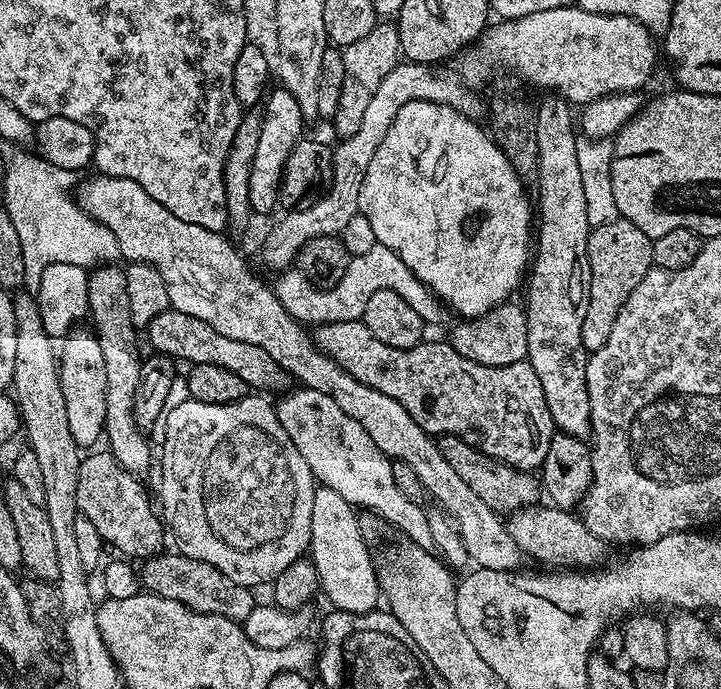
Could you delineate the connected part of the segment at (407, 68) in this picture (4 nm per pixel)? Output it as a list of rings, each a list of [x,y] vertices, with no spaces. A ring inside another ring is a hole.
[[[401,62],[382,78],[382,86],[370,98],[366,114],[362,118],[362,126],[358,126],[355,134],[343,137],[340,145],[334,148],[334,171],[326,191],[309,208],[289,211],[272,228],[272,233],[265,238],[264,264],[275,270],[288,270],[297,263],[301,250],[314,239],[323,236],[340,236],[346,229],[346,222],[360,211],[358,194],[362,190],[362,178],[366,174],[366,166],[370,166],[370,158],[374,158],[374,150],[382,146],[382,138],[386,138],[386,130],[390,130],[390,122],[406,106],[406,102],[425,100],[435,104],[448,104],[454,110],[469,118],[479,117],[479,95],[473,94],[455,75],[447,76],[444,72],[436,72],[435,67],[426,64]]]

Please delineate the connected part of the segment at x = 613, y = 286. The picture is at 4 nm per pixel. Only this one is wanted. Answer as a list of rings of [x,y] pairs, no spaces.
[[[623,218],[593,227],[588,239],[588,305],[586,318],[582,320],[582,342],[590,354],[606,346],[610,330],[614,330],[614,318],[618,318],[626,298],[634,294],[638,282],[642,282],[642,278],[646,278],[646,274],[653,268],[652,241],[646,234],[642,234],[642,230],[638,230],[638,226],[634,226],[634,222]]]

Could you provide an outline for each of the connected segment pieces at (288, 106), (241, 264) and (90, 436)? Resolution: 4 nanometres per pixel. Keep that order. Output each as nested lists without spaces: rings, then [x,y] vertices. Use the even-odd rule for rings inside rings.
[[[276,86],[267,93],[262,106],[262,130],[258,134],[258,150],[254,150],[248,193],[253,213],[277,211],[280,202],[280,184],[284,181],[286,166],[294,146],[305,135],[306,121],[294,94],[282,86]]]
[[[103,174],[93,177],[93,180],[86,181],[80,188],[80,207],[97,224],[103,224],[114,234],[114,238],[120,243],[120,256],[126,258],[125,261],[149,264],[158,270],[158,274],[162,274],[168,291],[169,305],[175,311],[190,314],[190,318],[202,318],[206,326],[214,326],[214,330],[218,330],[218,334],[226,334],[226,338],[250,342],[250,346],[262,346],[262,350],[266,350],[266,354],[278,361],[295,381],[301,380],[303,387],[332,396],[334,402],[338,402],[338,406],[342,406],[342,410],[346,410],[346,414],[350,414],[354,422],[361,424],[366,434],[370,434],[370,438],[374,438],[374,446],[378,446],[382,454],[386,454],[393,462],[406,462],[406,466],[410,466],[410,470],[418,474],[418,482],[422,482],[425,493],[431,499],[433,496],[441,504],[437,505],[452,517],[452,522],[460,531],[461,540],[468,551],[469,561],[476,568],[503,572],[516,572],[519,569],[522,553],[514,538],[510,538],[507,523],[502,519],[501,513],[486,506],[486,502],[482,502],[482,498],[478,498],[478,494],[474,494],[474,490],[470,490],[470,486],[466,486],[466,482],[458,478],[456,471],[450,467],[450,462],[446,462],[439,443],[429,433],[424,432],[422,426],[418,426],[418,422],[410,418],[410,414],[406,414],[406,406],[402,406],[402,402],[386,398],[382,390],[374,390],[364,381],[355,380],[350,374],[346,374],[346,370],[342,370],[342,366],[338,366],[338,362],[334,362],[321,348],[316,347],[315,339],[309,333],[308,336],[304,333],[307,331],[299,320],[284,309],[275,291],[269,285],[267,288],[248,269],[247,262],[240,257],[239,250],[227,240],[227,235],[211,232],[202,226],[194,226],[194,222],[184,222],[182,218],[176,218],[162,202],[150,198],[150,194],[146,194],[146,190],[138,186],[138,182]]]
[[[77,326],[64,337],[58,352],[60,385],[66,398],[66,416],[70,418],[70,434],[82,450],[92,450],[105,435],[106,422],[106,361],[102,359],[102,346],[95,331]]]

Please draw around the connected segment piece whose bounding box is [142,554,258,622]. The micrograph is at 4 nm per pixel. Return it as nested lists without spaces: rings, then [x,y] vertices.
[[[157,554],[143,561],[142,584],[151,595],[177,600],[194,612],[218,614],[237,622],[243,622],[252,613],[253,608],[257,607],[258,600],[252,597],[251,587],[236,584],[214,566],[189,556],[164,555]]]

